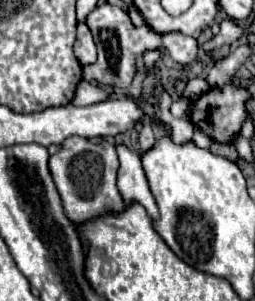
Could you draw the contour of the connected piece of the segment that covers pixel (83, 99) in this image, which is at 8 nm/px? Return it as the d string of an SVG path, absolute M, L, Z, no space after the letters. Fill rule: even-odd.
M80 82L78 88L76 88L76 94L74 94L74 100L72 104L74 106L90 106L90 104L96 104L96 102L102 102L104 98L108 96L106 90L90 84L90 82Z

